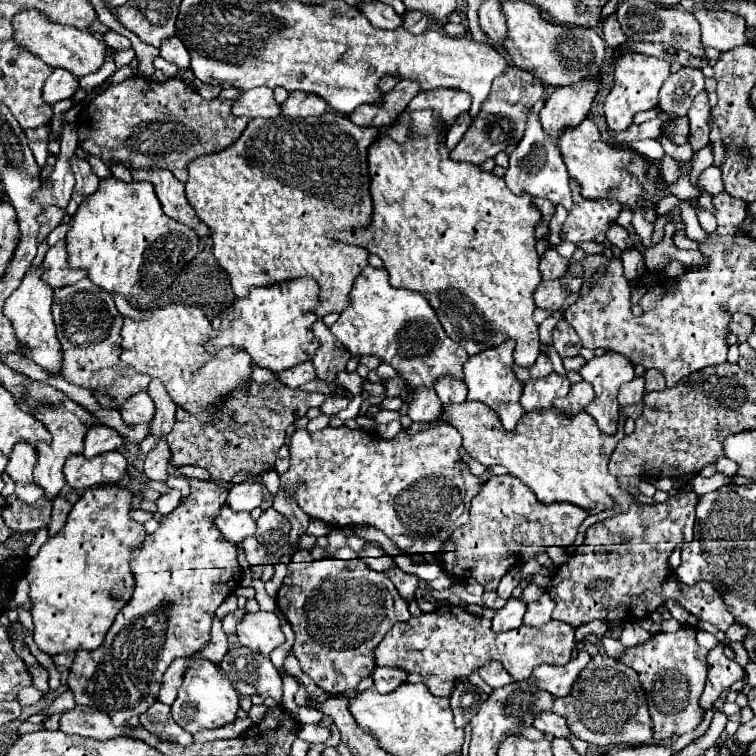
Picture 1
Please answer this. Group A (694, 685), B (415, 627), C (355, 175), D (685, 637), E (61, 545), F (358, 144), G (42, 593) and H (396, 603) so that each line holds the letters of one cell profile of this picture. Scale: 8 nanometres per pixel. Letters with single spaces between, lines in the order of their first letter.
A D
B
C F
E G
H

